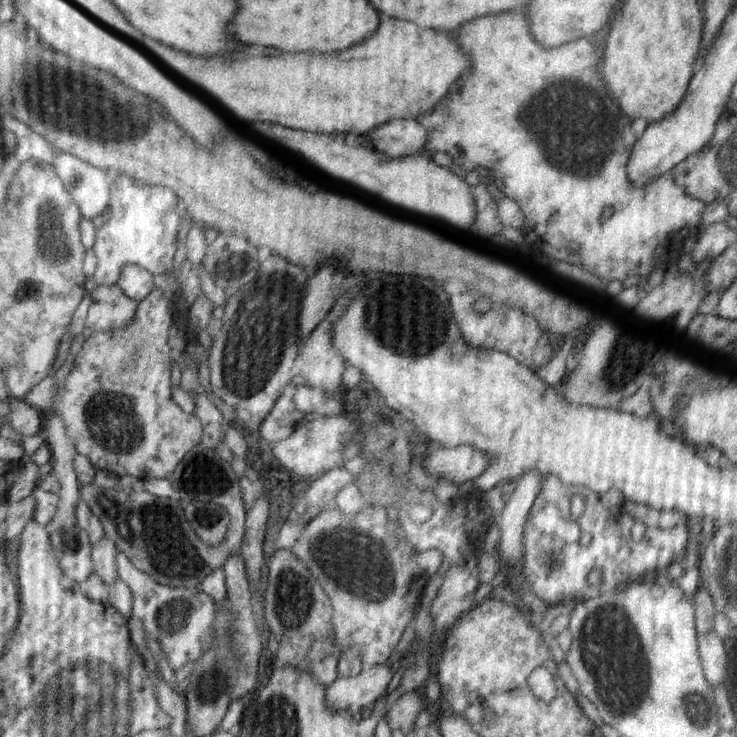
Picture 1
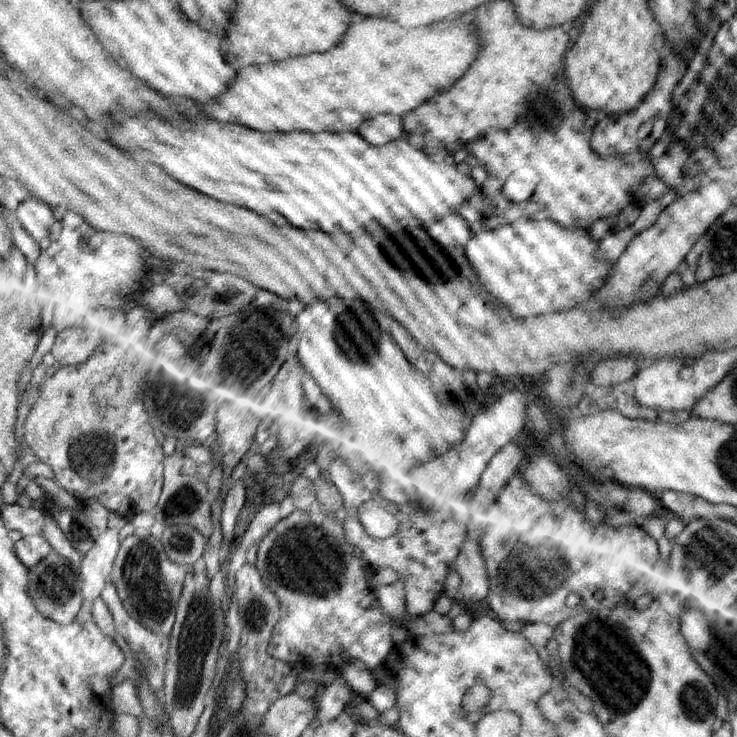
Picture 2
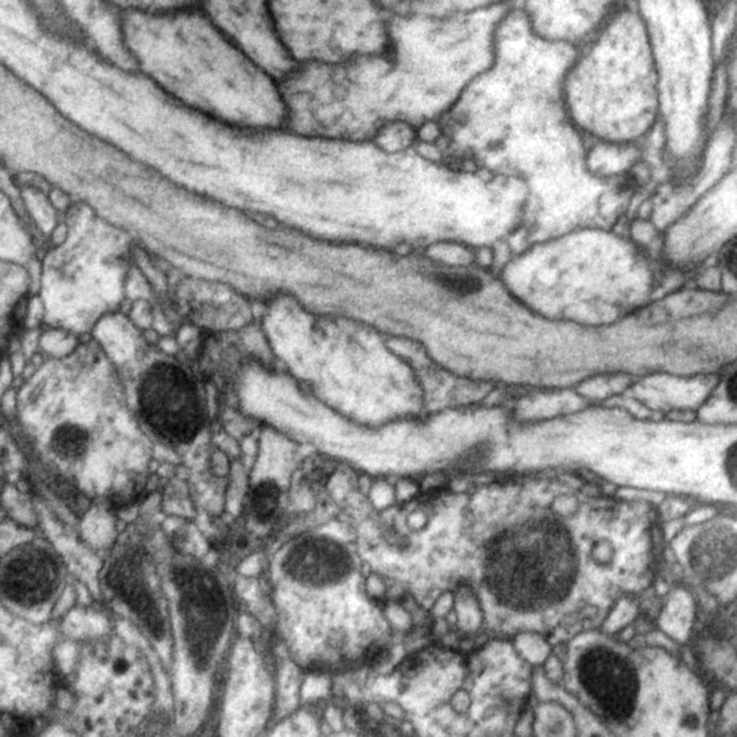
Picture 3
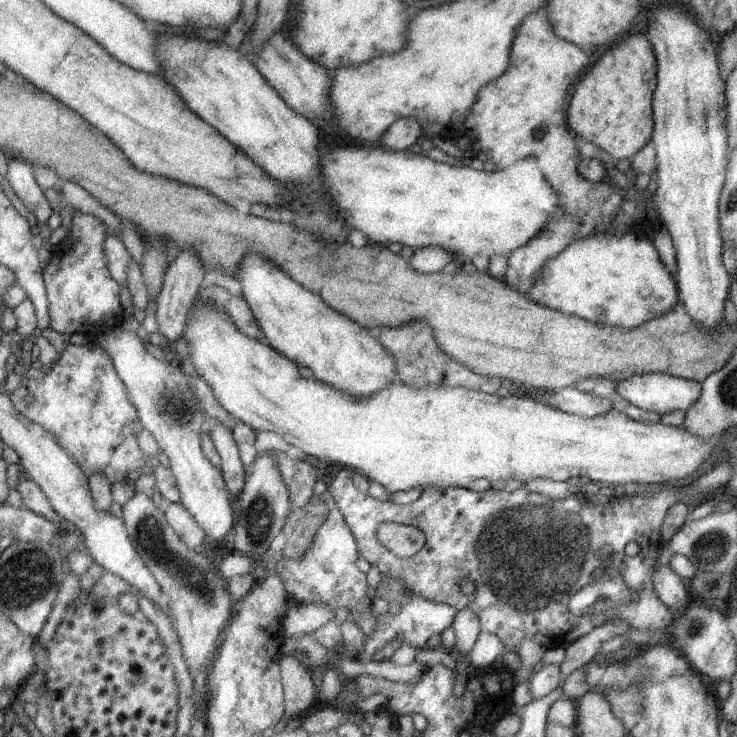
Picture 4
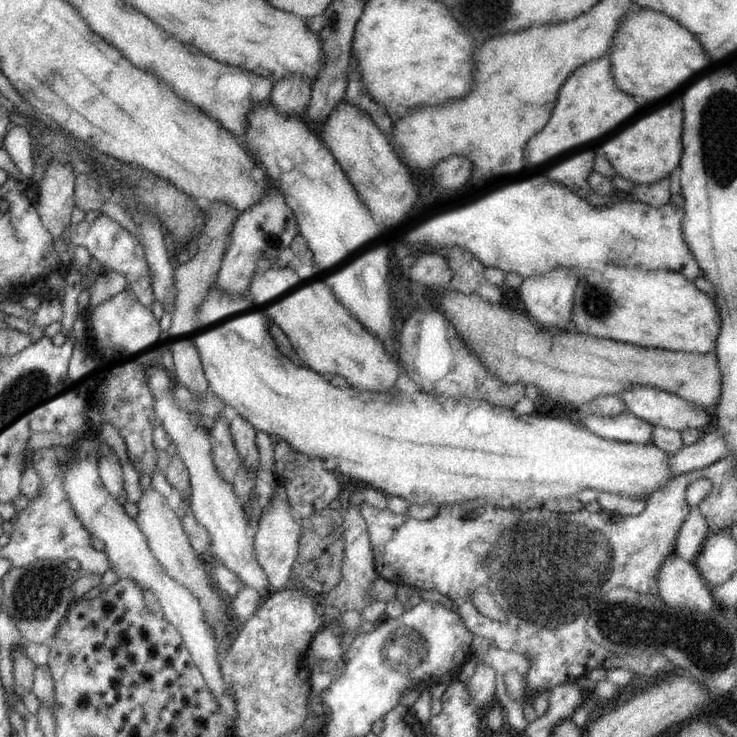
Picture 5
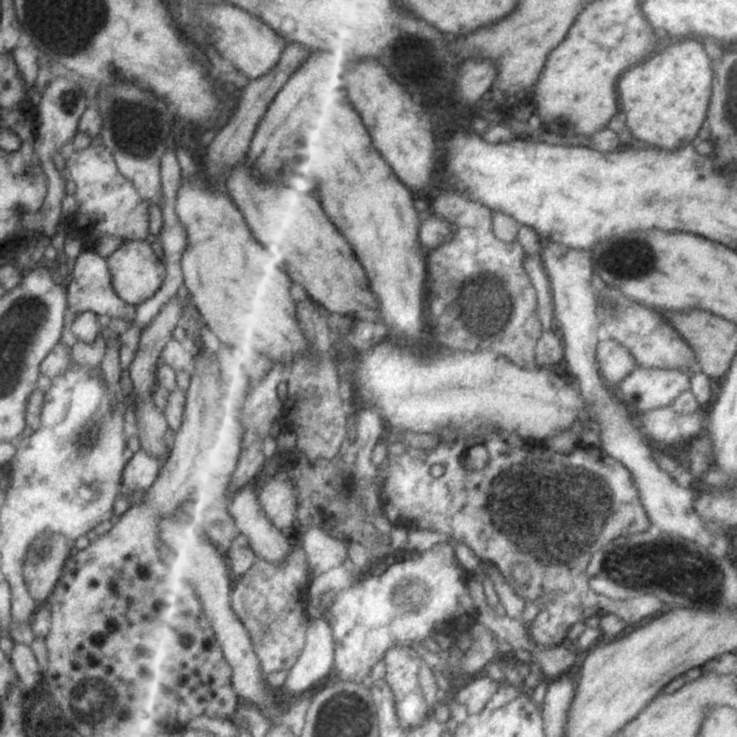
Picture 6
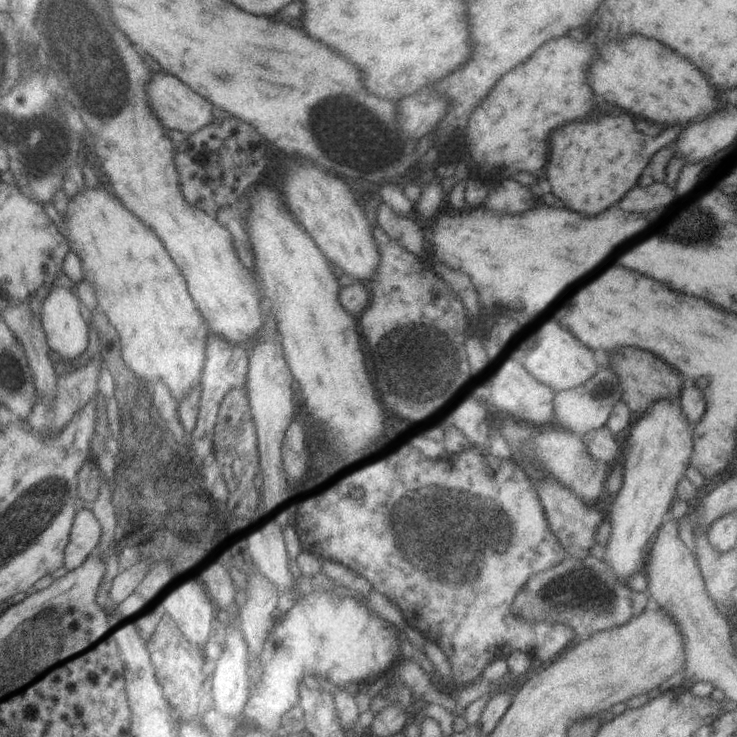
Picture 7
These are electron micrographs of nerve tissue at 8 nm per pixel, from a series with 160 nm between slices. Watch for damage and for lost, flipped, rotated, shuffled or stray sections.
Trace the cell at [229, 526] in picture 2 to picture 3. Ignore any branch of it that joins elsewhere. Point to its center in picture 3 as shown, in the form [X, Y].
[239, 485]

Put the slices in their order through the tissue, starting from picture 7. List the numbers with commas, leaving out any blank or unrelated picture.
7, 6, 5, 4, 3, 2, 1

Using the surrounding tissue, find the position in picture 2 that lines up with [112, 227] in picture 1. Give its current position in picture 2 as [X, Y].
[63, 261]

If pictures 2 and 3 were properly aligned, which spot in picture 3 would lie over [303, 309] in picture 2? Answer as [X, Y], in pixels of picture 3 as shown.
[287, 326]

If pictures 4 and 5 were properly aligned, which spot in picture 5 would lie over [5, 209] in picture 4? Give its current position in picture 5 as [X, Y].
[40, 240]

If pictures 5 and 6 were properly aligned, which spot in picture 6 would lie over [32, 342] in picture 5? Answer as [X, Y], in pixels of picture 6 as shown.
[33, 278]

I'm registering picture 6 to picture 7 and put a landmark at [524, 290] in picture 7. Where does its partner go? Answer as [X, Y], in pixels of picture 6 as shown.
[594, 231]

